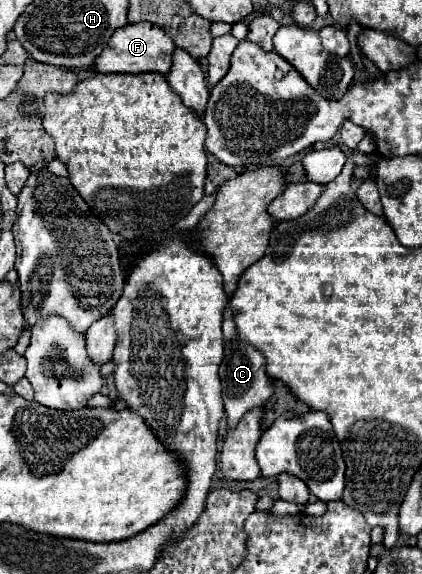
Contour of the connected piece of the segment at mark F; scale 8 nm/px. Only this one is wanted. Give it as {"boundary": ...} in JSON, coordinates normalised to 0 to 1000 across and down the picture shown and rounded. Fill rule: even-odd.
{"boundary":[[[351,37],[294,44],[275,51],[275,57],[261,64],[261,75],[242,85],[242,92],[218,110],[218,120],[232,127],[346,127],[346,124],[374,124],[384,131],[398,127],[403,106],[408,106],[412,71],[370,44]]]}

